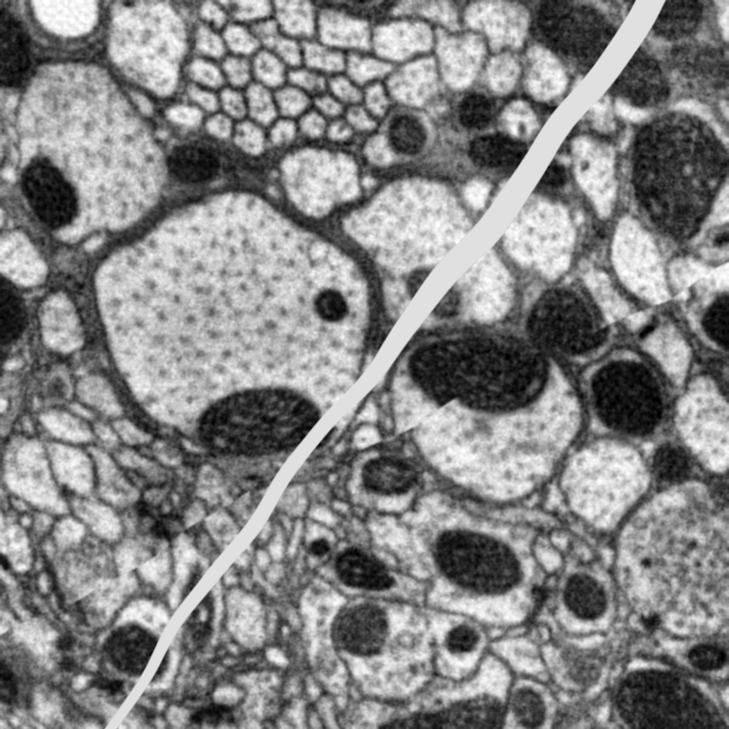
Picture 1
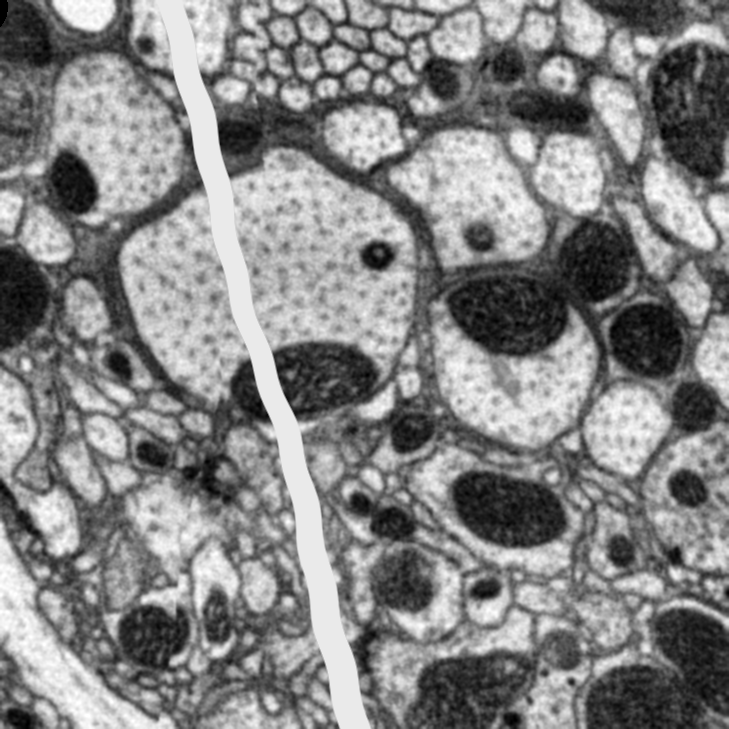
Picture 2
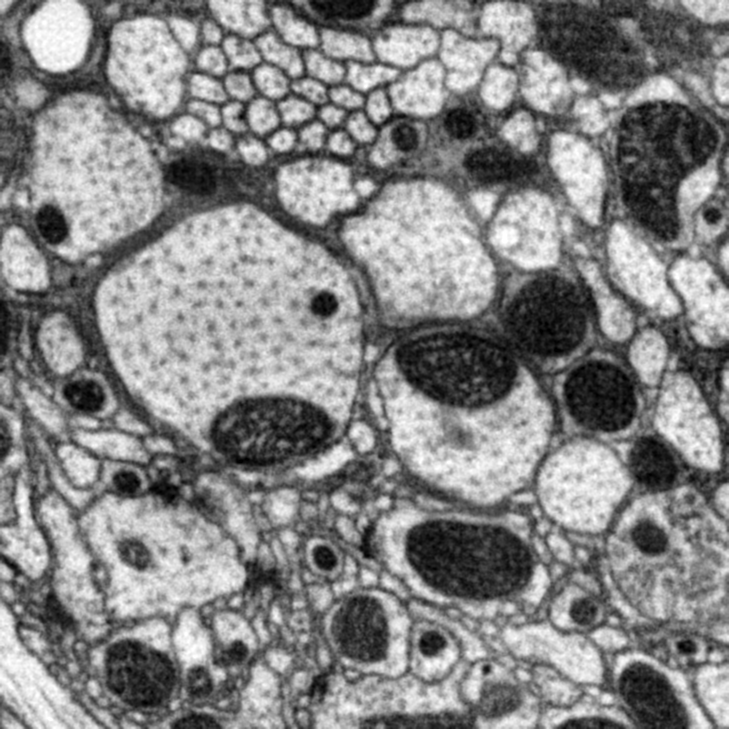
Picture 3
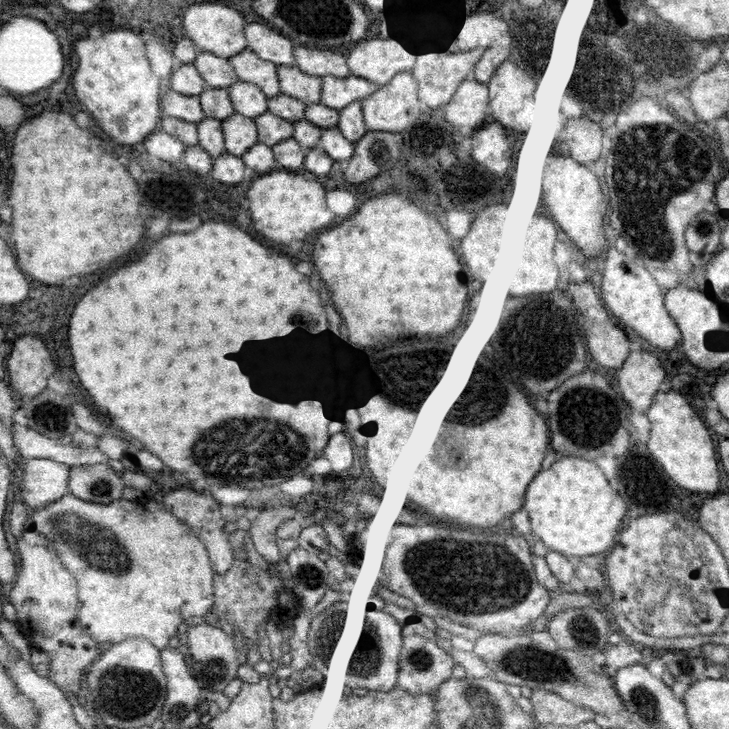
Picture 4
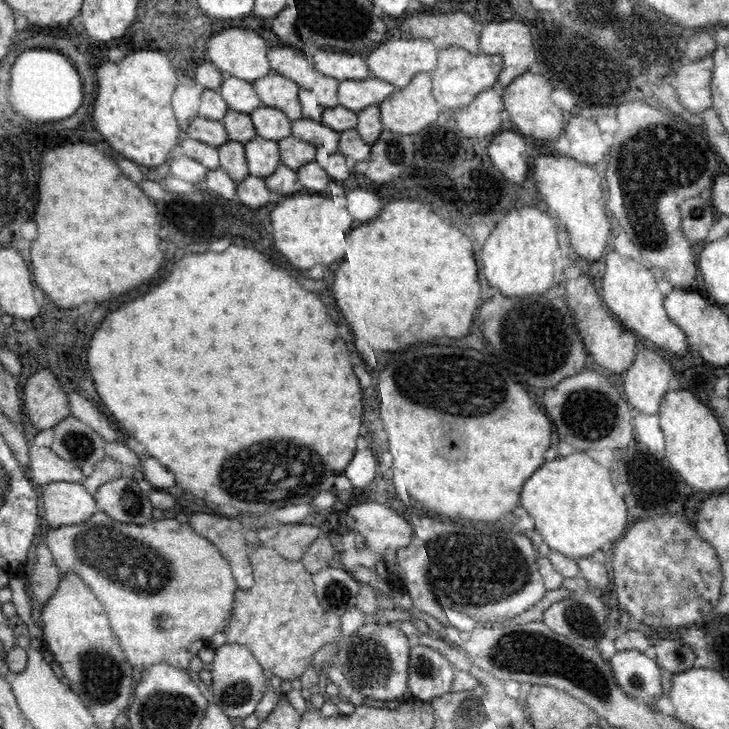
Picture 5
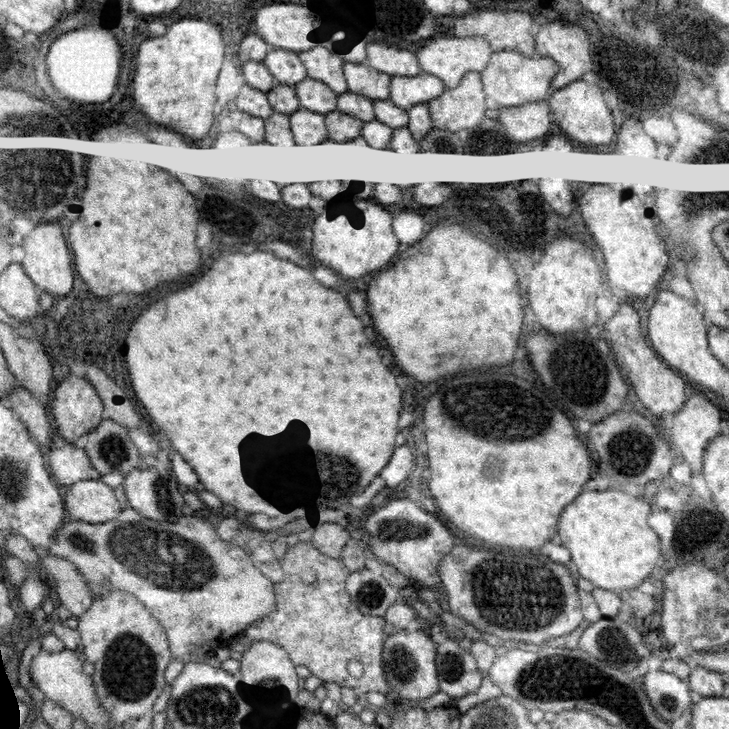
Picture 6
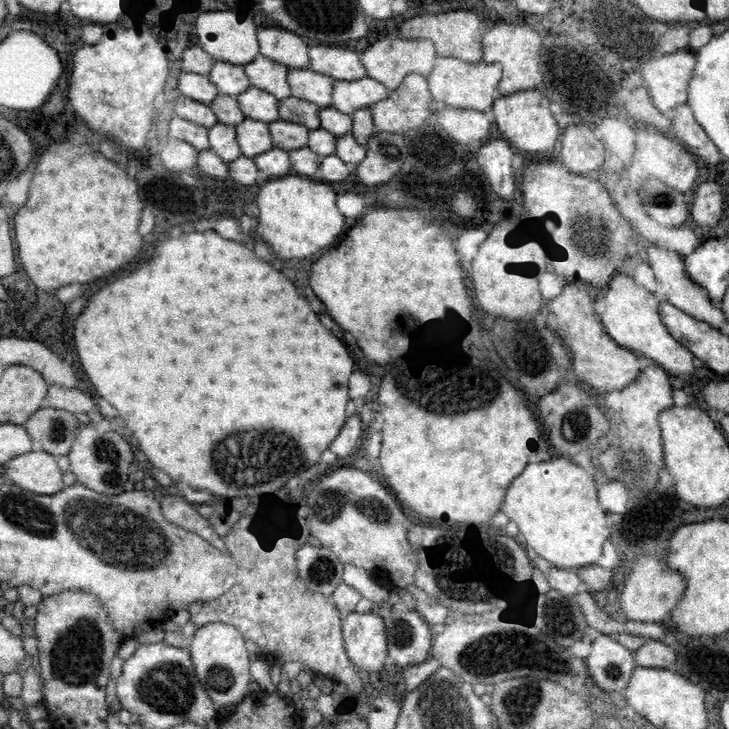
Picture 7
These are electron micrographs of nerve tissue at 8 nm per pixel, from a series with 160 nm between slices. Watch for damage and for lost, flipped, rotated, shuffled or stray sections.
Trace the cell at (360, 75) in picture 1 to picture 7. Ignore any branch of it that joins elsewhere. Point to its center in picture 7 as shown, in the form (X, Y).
(348, 97)

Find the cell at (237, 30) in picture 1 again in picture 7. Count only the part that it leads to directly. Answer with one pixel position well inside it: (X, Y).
(229, 79)

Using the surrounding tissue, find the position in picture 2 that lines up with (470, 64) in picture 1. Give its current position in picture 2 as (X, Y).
(509, 10)

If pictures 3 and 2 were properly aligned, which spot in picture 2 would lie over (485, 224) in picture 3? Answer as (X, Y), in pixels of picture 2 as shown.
(527, 173)

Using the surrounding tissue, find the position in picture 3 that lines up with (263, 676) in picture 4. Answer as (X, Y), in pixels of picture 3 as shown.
(282, 663)

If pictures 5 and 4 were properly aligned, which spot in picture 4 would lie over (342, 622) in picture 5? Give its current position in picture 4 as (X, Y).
(316, 604)

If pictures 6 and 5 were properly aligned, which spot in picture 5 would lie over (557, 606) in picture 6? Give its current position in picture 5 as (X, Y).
(518, 581)

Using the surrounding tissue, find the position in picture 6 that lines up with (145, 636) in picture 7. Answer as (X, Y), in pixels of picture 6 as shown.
(193, 656)

